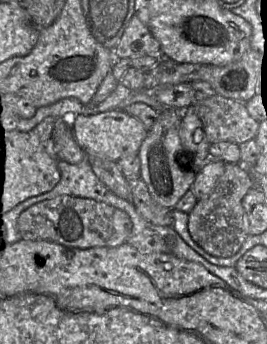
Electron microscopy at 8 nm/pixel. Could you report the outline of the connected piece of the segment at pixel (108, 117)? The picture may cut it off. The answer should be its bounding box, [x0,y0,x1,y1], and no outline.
[62,110,148,162]

